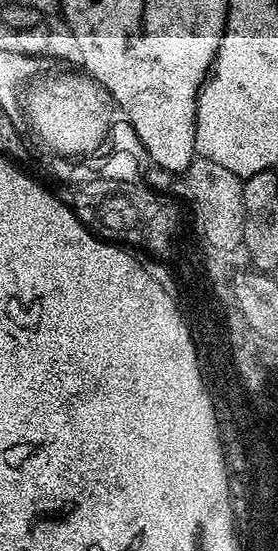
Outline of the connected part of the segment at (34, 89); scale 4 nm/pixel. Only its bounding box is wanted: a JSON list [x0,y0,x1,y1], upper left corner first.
[24,73,112,157]

